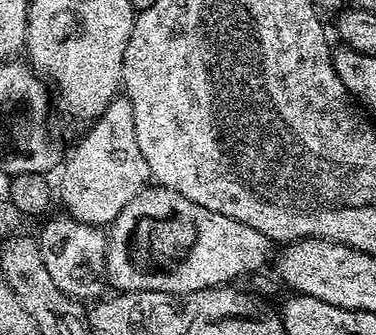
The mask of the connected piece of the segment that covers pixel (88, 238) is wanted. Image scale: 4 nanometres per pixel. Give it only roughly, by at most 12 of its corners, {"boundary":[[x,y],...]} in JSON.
{"boundary":[[68,214],[36,232],[52,282],[103,295],[107,233]]}

